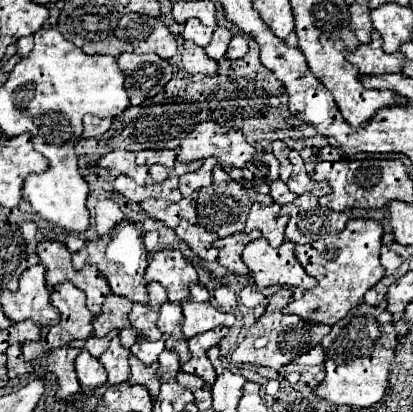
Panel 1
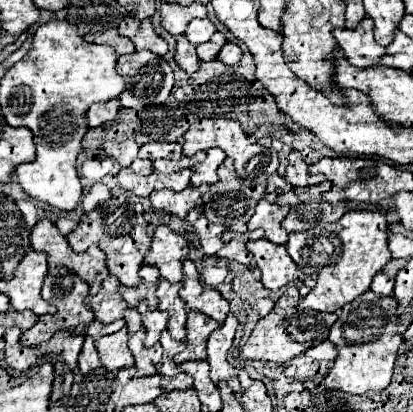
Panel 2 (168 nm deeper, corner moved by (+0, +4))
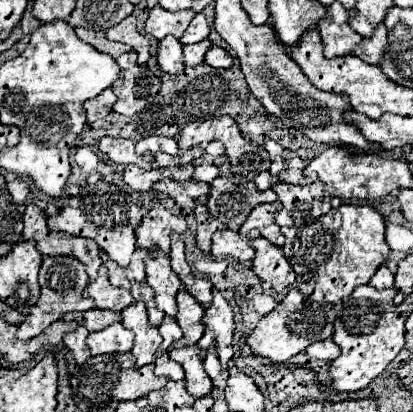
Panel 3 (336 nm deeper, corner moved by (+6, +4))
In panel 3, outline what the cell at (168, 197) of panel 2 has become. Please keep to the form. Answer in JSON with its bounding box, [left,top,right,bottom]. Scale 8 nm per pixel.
[154,179,210,209]

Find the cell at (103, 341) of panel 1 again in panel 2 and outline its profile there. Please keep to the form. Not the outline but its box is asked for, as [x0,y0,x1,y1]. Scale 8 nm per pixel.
[86,319,124,339]

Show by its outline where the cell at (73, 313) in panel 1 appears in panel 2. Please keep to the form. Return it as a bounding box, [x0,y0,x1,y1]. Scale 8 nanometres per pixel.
[20,267,94,347]

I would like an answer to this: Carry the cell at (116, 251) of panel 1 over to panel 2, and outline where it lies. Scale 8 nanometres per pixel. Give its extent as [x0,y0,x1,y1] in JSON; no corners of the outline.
[66,197,150,287]

